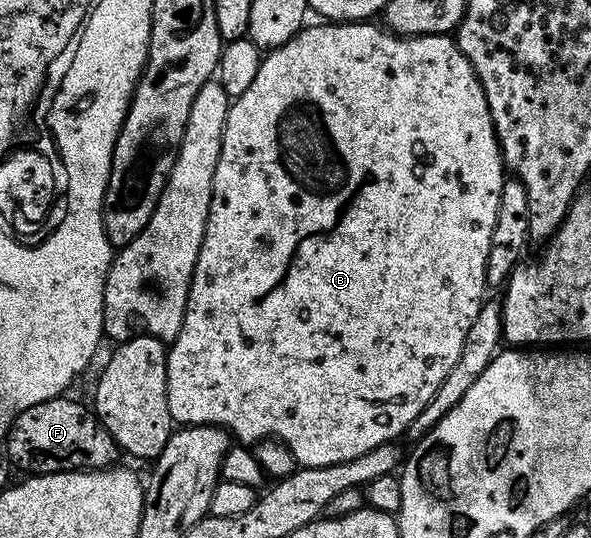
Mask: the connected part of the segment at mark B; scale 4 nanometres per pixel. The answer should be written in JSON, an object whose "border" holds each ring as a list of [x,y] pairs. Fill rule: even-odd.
{"border":[[[321,21],[318,27],[306,25],[291,41],[272,48],[262,58],[255,81],[229,104],[227,126],[223,129],[223,145],[219,149],[219,165],[215,165],[215,181],[211,189],[211,209],[207,213],[207,225],[203,233],[203,245],[195,261],[195,273],[191,289],[187,293],[187,309],[179,333],[168,344],[167,361],[167,401],[174,424],[198,427],[221,427],[228,431],[238,444],[252,445],[263,439],[276,439],[294,455],[294,461],[302,467],[322,467],[339,465],[339,461],[351,461],[363,457],[375,445],[392,443],[404,436],[406,429],[419,417],[419,413],[435,397],[443,384],[443,379],[451,371],[452,365],[459,360],[467,329],[471,328],[478,316],[480,307],[487,299],[487,249],[491,249],[491,233],[495,233],[495,217],[499,217],[499,193],[507,178],[507,168],[501,158],[501,147],[497,144],[497,134],[487,109],[487,97],[471,61],[463,57],[457,47],[456,38],[449,35],[414,35],[398,37],[384,26],[376,27],[373,21]]]}

